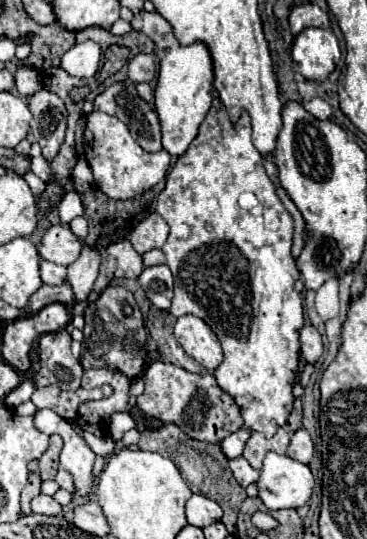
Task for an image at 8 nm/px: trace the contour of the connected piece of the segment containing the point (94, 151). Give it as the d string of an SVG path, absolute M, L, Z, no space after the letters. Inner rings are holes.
M92 111L86 119L88 119L84 131L86 161L94 173L98 189L104 195L108 195L110 199L132 199L166 177L170 165L170 155L166 151L158 151L158 153L144 151L132 139L128 127L120 119L114 119L106 113Z

